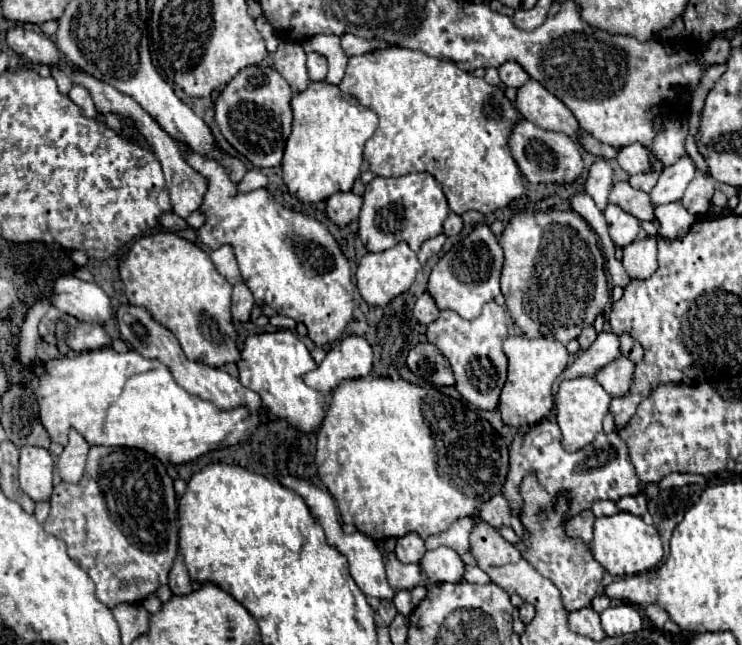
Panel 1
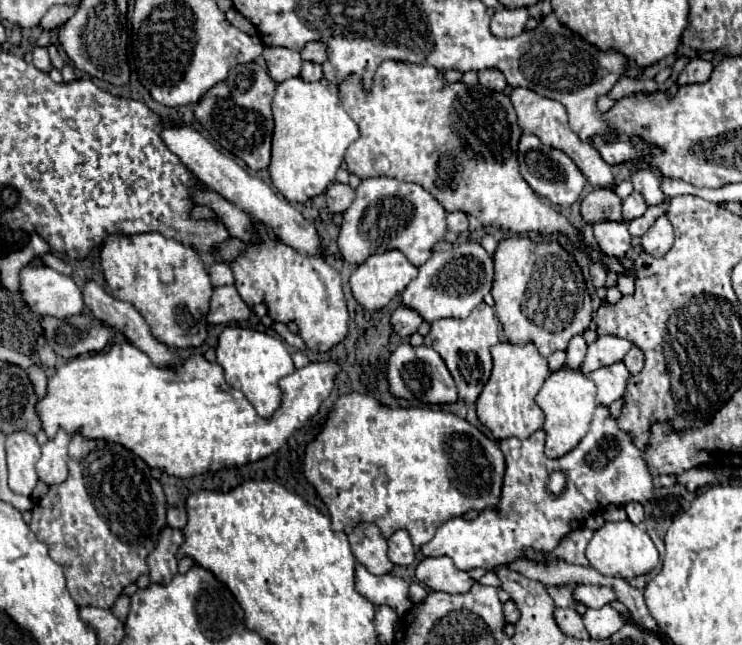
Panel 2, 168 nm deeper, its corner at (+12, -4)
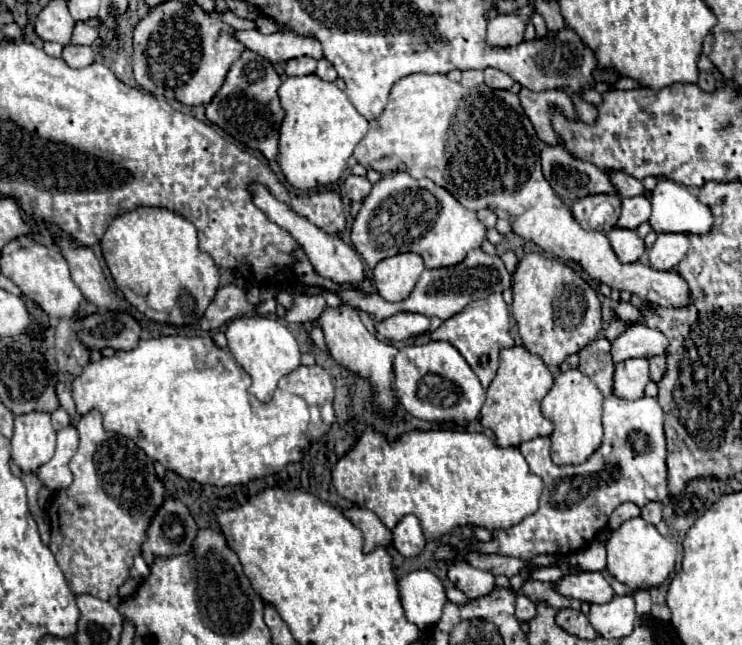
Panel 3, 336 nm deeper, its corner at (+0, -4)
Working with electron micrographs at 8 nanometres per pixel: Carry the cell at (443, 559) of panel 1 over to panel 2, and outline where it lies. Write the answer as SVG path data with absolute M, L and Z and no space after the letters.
M426 557L416 567L416 577L420 583L444 593L468 593L474 579L460 571L448 557Z

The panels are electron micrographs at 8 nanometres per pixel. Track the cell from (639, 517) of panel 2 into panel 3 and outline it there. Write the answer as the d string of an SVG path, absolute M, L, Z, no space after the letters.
M648 503L642 507L642 519L652 523L652 525L658 525L662 521L662 503Z

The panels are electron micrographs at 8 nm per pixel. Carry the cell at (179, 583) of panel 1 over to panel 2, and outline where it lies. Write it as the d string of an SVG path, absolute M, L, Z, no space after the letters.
M166 525L160 531L154 551L146 557L148 577L152 583L168 583L178 573L176 553L182 543L184 543L182 529L172 529Z

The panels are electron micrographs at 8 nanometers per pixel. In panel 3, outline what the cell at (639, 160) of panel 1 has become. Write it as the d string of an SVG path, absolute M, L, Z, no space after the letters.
M658 179L652 191L650 225L656 233L708 233L712 213L684 185Z

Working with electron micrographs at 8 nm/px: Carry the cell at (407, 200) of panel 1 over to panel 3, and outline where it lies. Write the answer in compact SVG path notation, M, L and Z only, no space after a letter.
M408 173L382 177L364 199L362 209L352 225L352 245L374 269L378 261L398 253L418 253L428 269L460 263L466 253L480 247L486 227L476 219L474 211L464 209L446 189L430 179L412 179Z

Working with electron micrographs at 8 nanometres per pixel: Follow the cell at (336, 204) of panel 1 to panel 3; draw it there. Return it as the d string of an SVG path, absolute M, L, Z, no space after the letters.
M350 175L350 177L344 181L344 189L346 189L346 197L348 197L350 201L362 201L362 199L370 193L372 185L368 183L366 177L354 177L354 175Z

